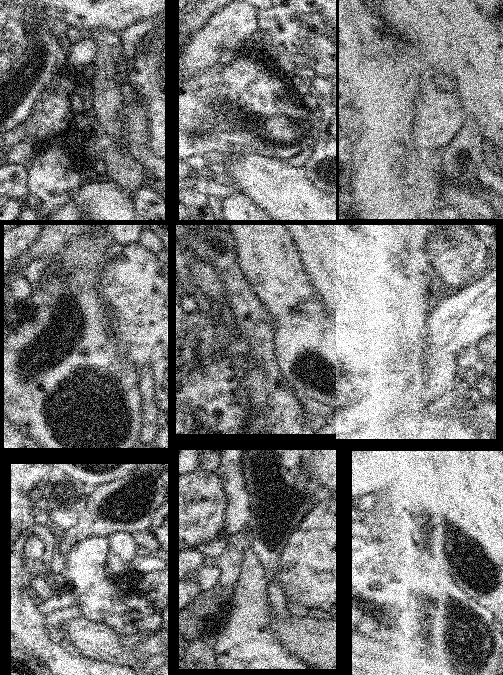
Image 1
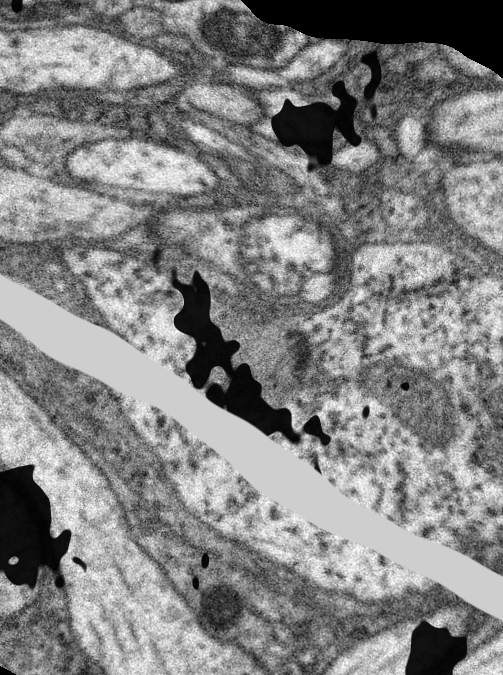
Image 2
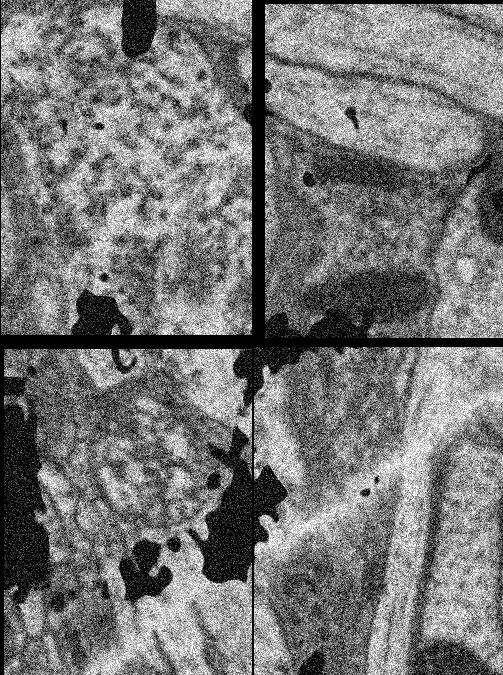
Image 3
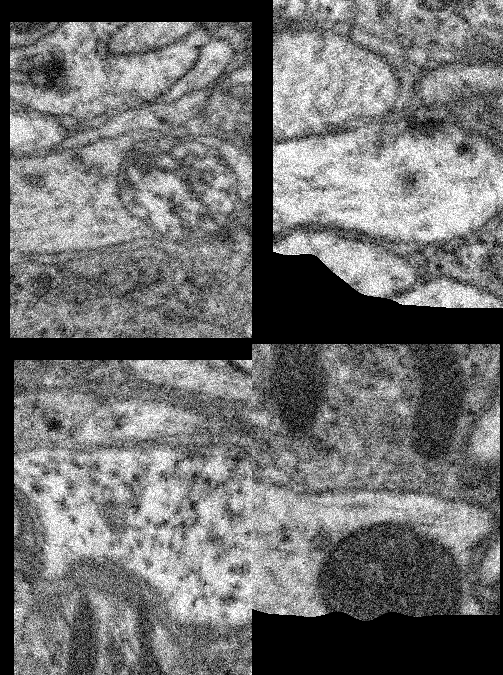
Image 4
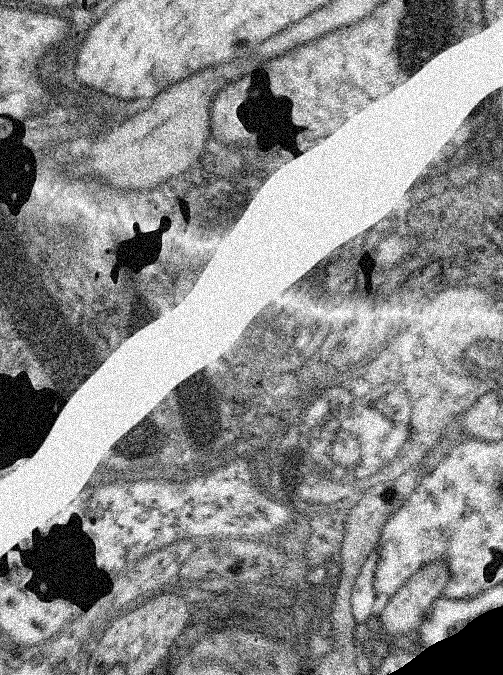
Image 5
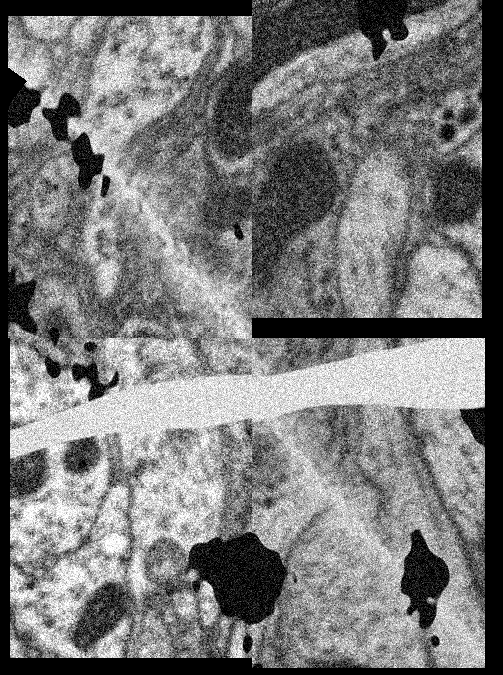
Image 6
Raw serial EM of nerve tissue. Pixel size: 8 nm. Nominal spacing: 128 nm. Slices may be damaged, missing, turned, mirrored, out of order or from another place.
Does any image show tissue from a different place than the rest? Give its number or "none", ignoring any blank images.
1

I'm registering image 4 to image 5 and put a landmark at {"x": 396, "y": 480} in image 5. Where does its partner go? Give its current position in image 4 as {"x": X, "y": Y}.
{"x": 152, "y": 126}

